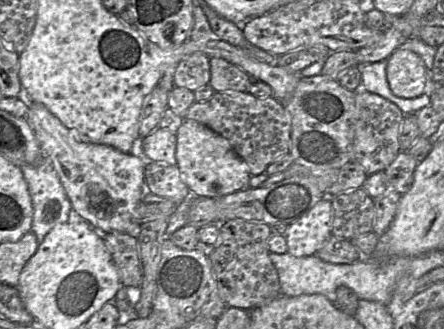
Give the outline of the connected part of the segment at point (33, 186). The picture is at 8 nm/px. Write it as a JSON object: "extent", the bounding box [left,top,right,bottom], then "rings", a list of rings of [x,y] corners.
{"extent":[20,155,72,245],"rings":[[[45,155],[37,165],[20,168],[33,203],[31,231],[40,245],[55,226],[68,223],[72,205],[51,160]]]}

